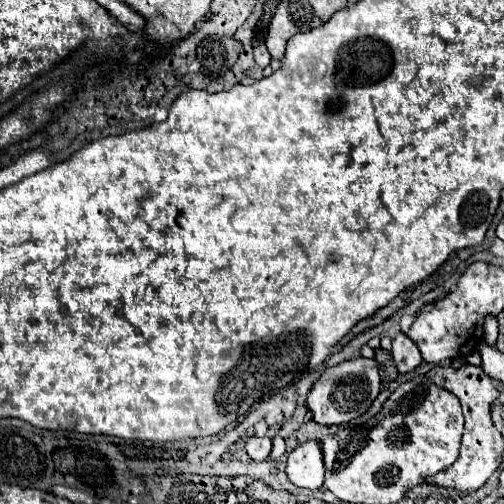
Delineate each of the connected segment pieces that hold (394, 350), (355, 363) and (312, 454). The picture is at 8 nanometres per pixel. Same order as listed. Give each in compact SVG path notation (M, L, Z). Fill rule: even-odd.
M397 333L395 335L393 347L391 347L391 355L395 359L395 365L397 365L399 373L413 371L423 361L421 351L415 347L415 343L405 333Z
M349 359L335 367L325 369L325 373L319 377L319 381L313 385L307 397L307 405L313 413L313 419L321 425L337 425L337 423L349 423L363 415L373 399L379 395L381 381L379 381L379 367L375 359Z
M309 439L291 451L287 459L287 475L297 487L319 489L323 485L323 447Z

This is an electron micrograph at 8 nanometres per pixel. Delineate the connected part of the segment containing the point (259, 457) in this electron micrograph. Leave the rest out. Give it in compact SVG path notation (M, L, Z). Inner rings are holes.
M249 437L245 449L253 461L265 461L271 453L271 445L269 437Z

